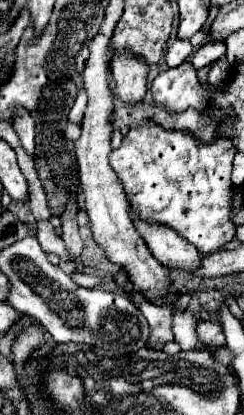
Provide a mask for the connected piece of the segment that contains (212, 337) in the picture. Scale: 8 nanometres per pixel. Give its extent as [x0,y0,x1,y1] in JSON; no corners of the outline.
[197,321,225,347]

